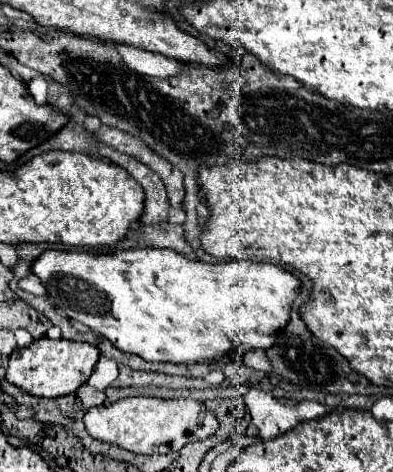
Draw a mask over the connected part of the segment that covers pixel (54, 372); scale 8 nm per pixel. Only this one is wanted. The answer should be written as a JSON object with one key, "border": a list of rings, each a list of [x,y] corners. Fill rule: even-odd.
{"border":[[[41,337],[33,341],[29,347],[15,349],[11,353],[9,367],[7,367],[7,381],[21,387],[29,395],[61,397],[61,395],[75,393],[89,379],[97,359],[99,359],[99,349],[91,343]]]}

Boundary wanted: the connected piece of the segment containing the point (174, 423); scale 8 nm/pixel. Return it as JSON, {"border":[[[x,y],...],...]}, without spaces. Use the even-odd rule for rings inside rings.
{"border":[[[131,397],[121,399],[111,405],[91,407],[83,423],[87,433],[99,441],[119,445],[127,451],[153,455],[153,453],[173,453],[191,441],[203,441],[211,437],[219,423],[213,411],[203,403],[191,399],[151,399],[151,397]]]}

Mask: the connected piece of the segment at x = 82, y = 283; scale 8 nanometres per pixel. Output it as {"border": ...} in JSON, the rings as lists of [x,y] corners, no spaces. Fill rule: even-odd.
{"border":[[[145,247],[145,249],[127,249],[127,251],[115,251],[115,253],[107,253],[107,255],[93,255],[87,251],[55,251],[55,249],[47,249],[45,253],[41,253],[33,263],[31,263],[31,271],[41,279],[43,287],[47,289],[47,295],[51,295],[55,299],[55,307],[61,309],[69,319],[75,319],[83,325],[87,325],[91,331],[107,337],[115,347],[127,351],[127,353],[135,353],[139,357],[143,357],[145,361],[159,361],[159,363],[195,363],[195,361],[219,361],[225,355],[241,355],[243,351],[251,351],[251,349],[269,349],[275,341],[275,333],[283,331],[287,321],[289,321],[289,309],[293,299],[299,293],[299,281],[297,277],[293,277],[289,271],[277,267],[277,265],[269,265],[269,263],[255,263],[255,261],[229,261],[229,263],[201,263],[201,261],[189,261],[183,255],[179,255],[173,249],[153,249],[153,247]]]}

